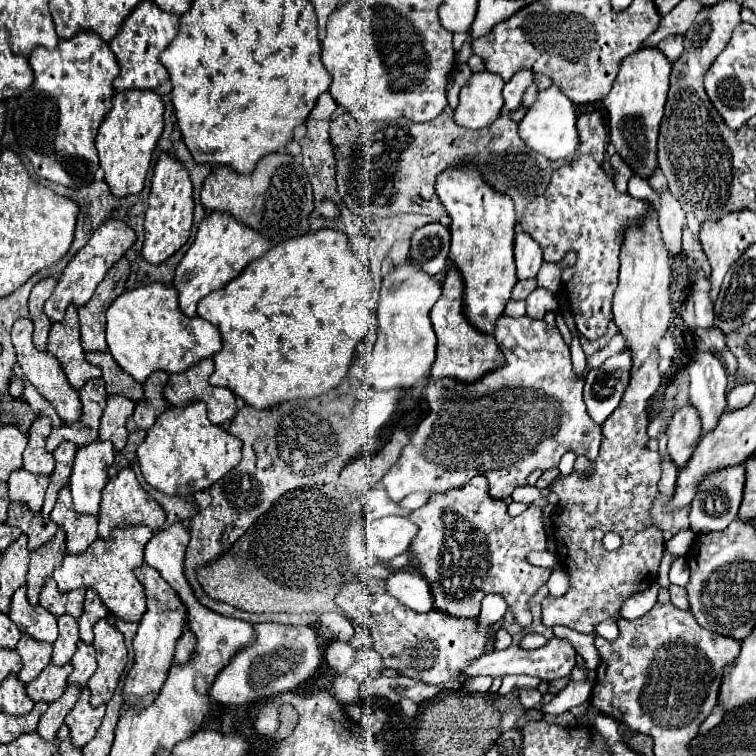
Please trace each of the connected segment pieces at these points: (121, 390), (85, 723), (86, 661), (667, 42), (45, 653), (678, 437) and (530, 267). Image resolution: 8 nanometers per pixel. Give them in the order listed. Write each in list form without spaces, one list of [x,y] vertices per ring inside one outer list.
[[[90,351],[86,353],[86,361],[102,369],[102,379],[106,383],[106,391],[110,395],[126,395],[132,401],[140,401],[144,395],[142,383],[136,383],[122,367],[112,359],[110,353],[104,351]]]
[[[84,687],[78,703],[74,705],[74,709],[70,711],[70,715],[64,721],[70,727],[74,747],[82,747],[94,737],[94,733],[98,731],[98,727],[104,719],[104,711],[106,711],[106,705],[90,707],[90,691],[88,691],[88,687]]]
[[[80,641],[76,645],[76,655],[72,657],[72,667],[74,667],[74,671],[70,673],[68,683],[84,687],[88,683],[88,679],[92,677],[92,673],[96,671],[96,651],[94,651],[94,647]]]
[[[670,35],[668,39],[662,39],[658,43],[658,49],[670,59],[670,61],[676,61],[682,53],[682,41],[684,41],[684,35]]]
[[[24,633],[20,637],[20,643],[16,647],[16,651],[22,657],[22,671],[18,673],[18,679],[22,683],[30,683],[32,679],[36,679],[40,675],[40,671],[50,663],[52,659],[52,643],[40,643],[36,639],[32,639],[28,633]]]
[[[688,403],[682,409],[678,409],[666,431],[668,453],[678,467],[682,467],[688,461],[692,447],[696,447],[696,441],[700,439],[700,433],[700,413],[696,411],[696,407]]]
[[[524,231],[516,235],[514,259],[516,259],[518,279],[530,279],[538,275],[538,269],[542,265],[542,251],[540,251],[540,245]]]

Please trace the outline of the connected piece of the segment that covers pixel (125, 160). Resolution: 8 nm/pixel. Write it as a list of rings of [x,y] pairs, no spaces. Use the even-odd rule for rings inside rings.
[[[122,91],[112,97],[112,109],[106,113],[98,137],[96,149],[100,155],[100,167],[106,173],[106,183],[110,185],[112,195],[126,197],[136,195],[144,189],[144,179],[150,167],[152,151],[164,129],[164,105],[156,91]]]

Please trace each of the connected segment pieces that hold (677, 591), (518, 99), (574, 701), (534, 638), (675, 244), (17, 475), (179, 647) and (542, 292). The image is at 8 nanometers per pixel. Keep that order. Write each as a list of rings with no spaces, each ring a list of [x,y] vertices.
[[[670,585],[668,589],[670,589],[670,601],[672,601],[672,603],[674,603],[678,609],[686,611],[686,609],[688,609],[686,589],[684,589],[684,587],[676,587],[676,585]]]
[[[524,69],[524,75],[518,73],[504,85],[504,105],[510,113],[514,113],[522,105],[522,95],[532,83],[534,83],[534,73],[530,69]]]
[[[586,679],[586,681],[570,681],[566,689],[562,689],[548,705],[542,707],[542,711],[544,711],[544,713],[552,713],[552,715],[570,711],[572,707],[582,705],[584,701],[590,699],[592,687],[594,687],[594,679]]]
[[[526,633],[520,645],[522,645],[522,649],[536,649],[536,647],[544,645],[546,641],[548,641],[548,639],[542,637],[542,635],[538,635],[538,633]]]
[[[660,191],[660,209],[658,209],[658,221],[662,239],[670,251],[670,255],[676,255],[682,251],[682,231],[684,231],[684,211],[680,201],[668,191]]]
[[[24,469],[12,471],[8,477],[8,495],[12,501],[24,501],[32,511],[40,511],[50,479],[46,475],[32,475]]]
[[[184,625],[184,633],[188,633],[188,637],[180,637],[176,641],[176,653],[174,653],[174,663],[176,665],[186,665],[188,659],[192,659],[194,649],[196,649],[196,637],[190,631],[188,625]]]
[[[536,287],[528,297],[526,297],[526,313],[530,317],[536,317],[536,319],[542,319],[544,313],[548,311],[556,311],[558,309],[558,301],[556,301],[556,295],[548,289],[542,289],[542,287]]]

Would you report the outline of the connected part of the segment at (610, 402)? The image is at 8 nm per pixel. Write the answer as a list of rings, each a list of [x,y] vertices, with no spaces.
[[[628,349],[606,359],[598,369],[588,373],[584,385],[584,401],[590,417],[598,425],[602,425],[620,405],[620,399],[630,383],[630,373],[632,353]]]

